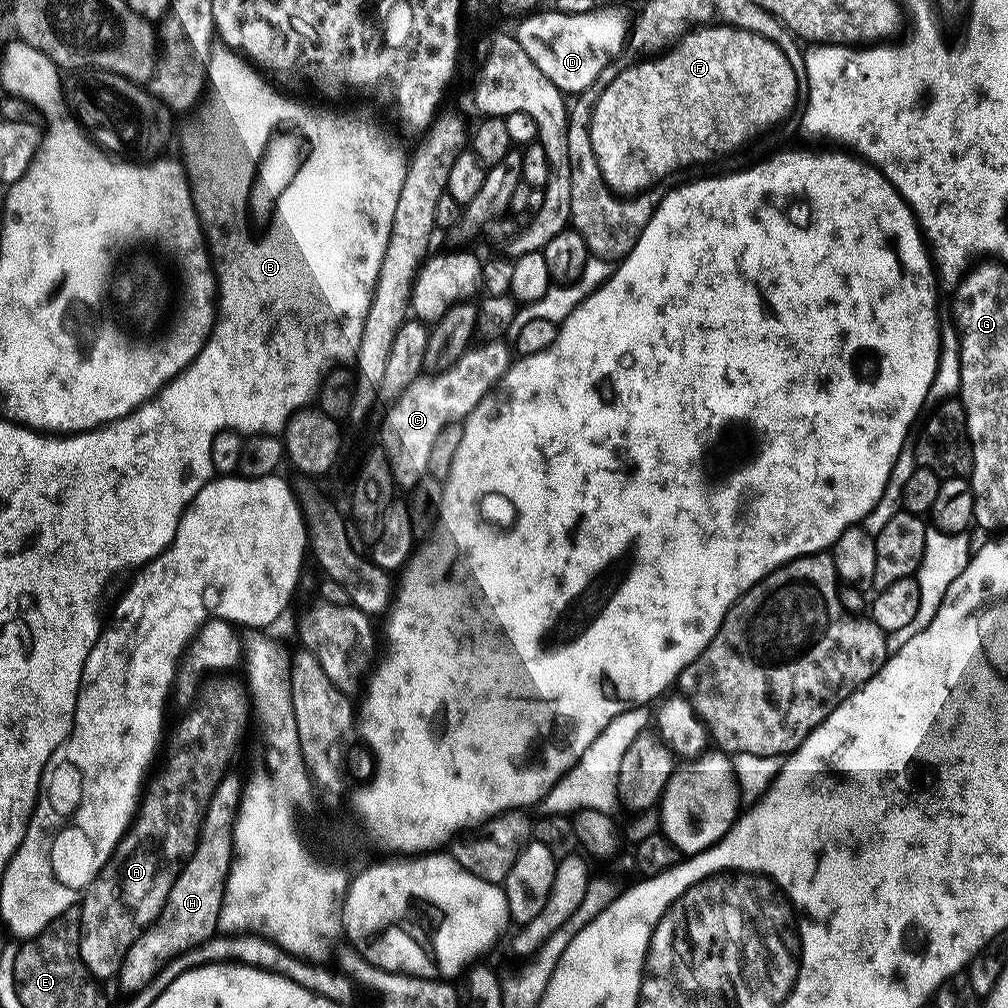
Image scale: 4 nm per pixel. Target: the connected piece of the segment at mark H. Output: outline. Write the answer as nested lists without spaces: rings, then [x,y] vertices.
[[[230,774],[218,786],[204,815],[204,825],[194,854],[184,864],[163,910],[158,918],[126,950],[126,958],[118,973],[120,988],[126,994],[135,994],[150,983],[168,963],[191,948],[205,944],[218,932],[218,914],[222,910],[224,887],[228,881],[228,871],[232,865],[232,823],[236,821],[236,811],[240,805],[241,777]]]

